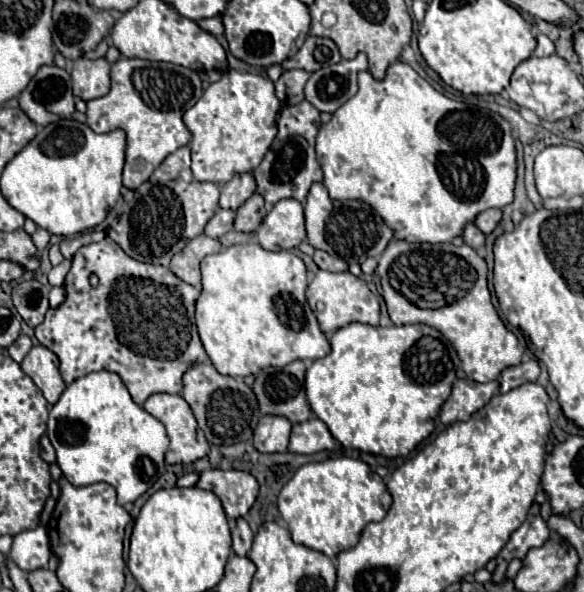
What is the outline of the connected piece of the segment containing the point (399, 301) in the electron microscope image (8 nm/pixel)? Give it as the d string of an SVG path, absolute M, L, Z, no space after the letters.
M391 240L387 250L383 252L379 266L375 270L381 278L383 300L387 304L387 312L393 324L427 324L437 328L457 350L461 360L461 368L469 380L475 382L491 382L495 380L503 368L515 366L521 362L525 348L519 344L517 336L501 322L487 286L487 264L485 260L467 244L409 244Z

